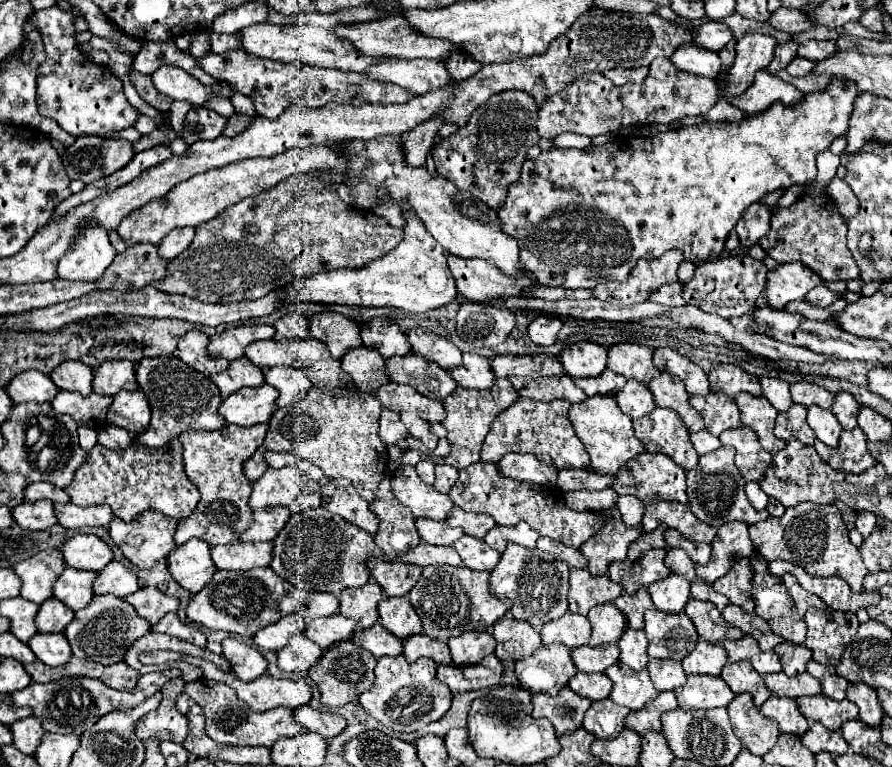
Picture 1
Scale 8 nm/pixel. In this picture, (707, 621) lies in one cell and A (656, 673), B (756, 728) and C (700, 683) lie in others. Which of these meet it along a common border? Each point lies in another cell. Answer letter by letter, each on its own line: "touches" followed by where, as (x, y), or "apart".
A: apart
B: apart
C: apart

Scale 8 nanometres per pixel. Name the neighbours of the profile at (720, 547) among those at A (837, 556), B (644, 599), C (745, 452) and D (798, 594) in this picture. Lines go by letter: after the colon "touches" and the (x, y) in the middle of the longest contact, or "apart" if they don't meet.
A: touches (751, 540)
B: apart
C: apart
D: apart

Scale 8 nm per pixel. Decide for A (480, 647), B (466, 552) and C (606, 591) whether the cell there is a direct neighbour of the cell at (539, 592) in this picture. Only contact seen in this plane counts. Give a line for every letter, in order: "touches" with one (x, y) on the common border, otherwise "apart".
A: apart
B: touches (496, 564)
C: touches (568, 589)

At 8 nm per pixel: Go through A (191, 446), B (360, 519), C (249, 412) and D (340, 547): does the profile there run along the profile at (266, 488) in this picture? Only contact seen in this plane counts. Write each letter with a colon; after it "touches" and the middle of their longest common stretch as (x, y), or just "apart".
A: touches (249, 497)
B: touches (320, 495)
C: apart
D: touches (304, 510)

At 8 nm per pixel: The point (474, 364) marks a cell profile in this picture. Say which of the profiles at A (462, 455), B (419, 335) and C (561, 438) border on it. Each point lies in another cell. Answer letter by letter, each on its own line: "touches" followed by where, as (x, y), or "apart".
A: touches (477, 388)
B: touches (459, 365)
C: apart

